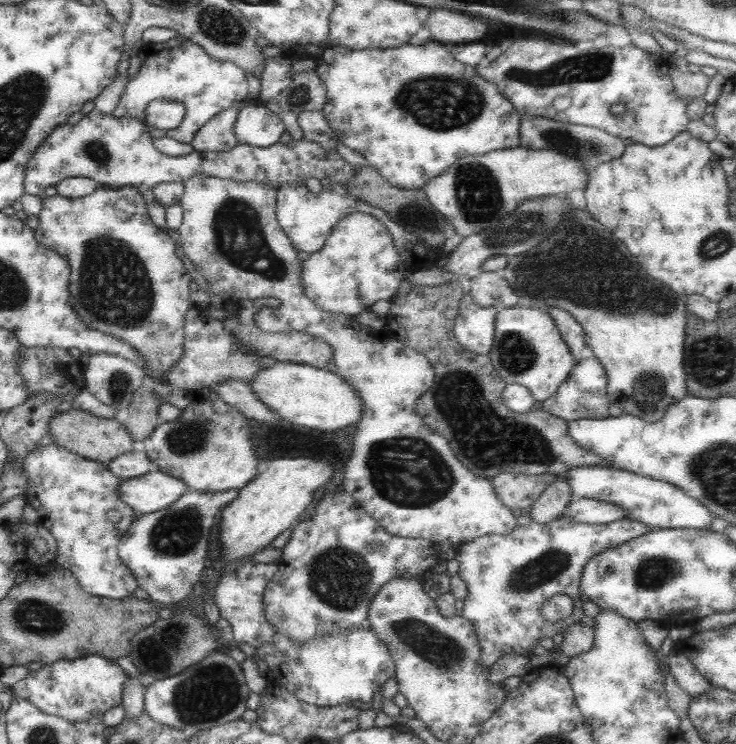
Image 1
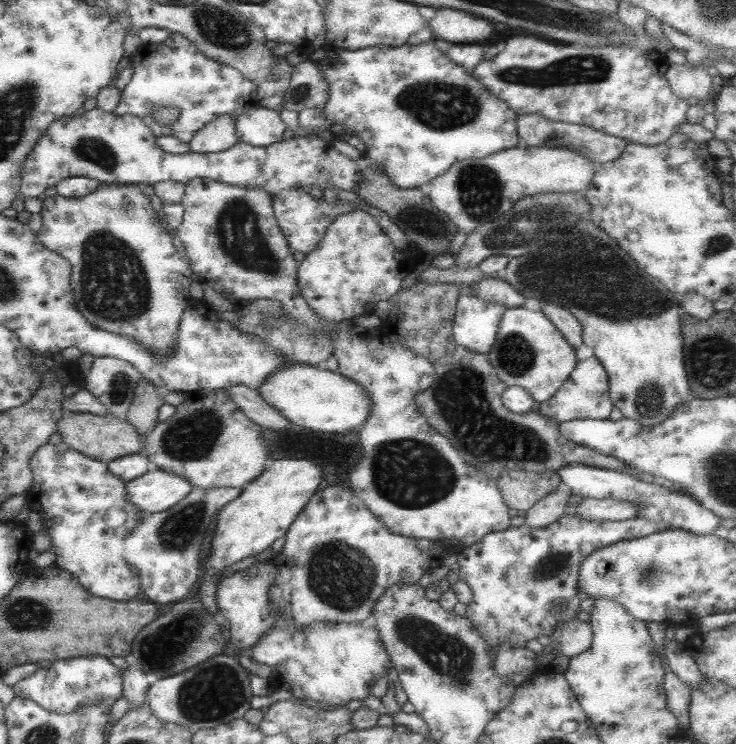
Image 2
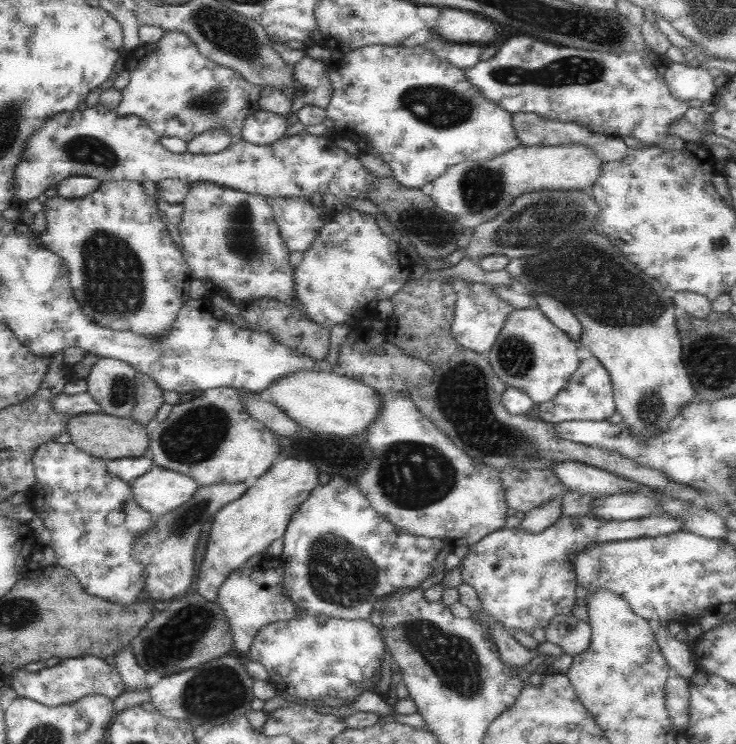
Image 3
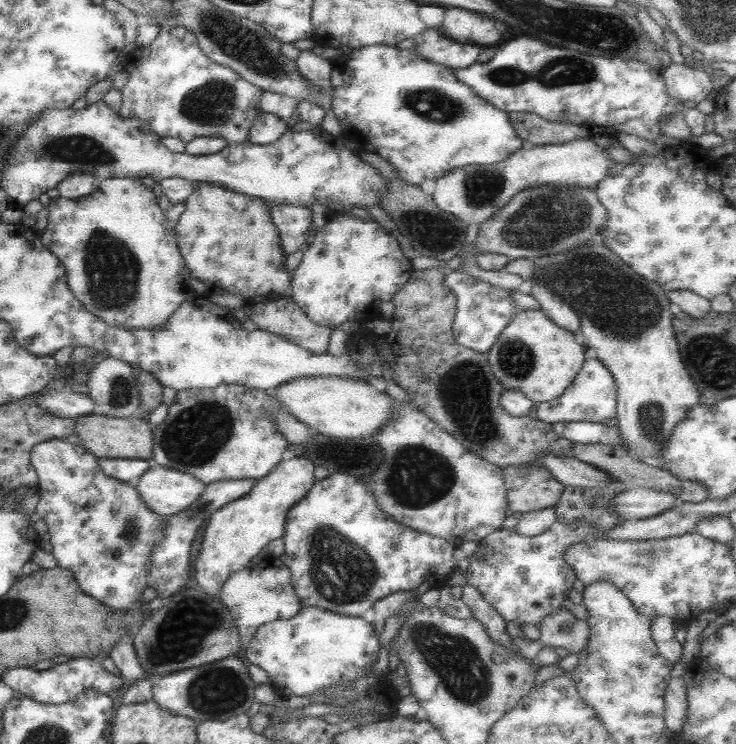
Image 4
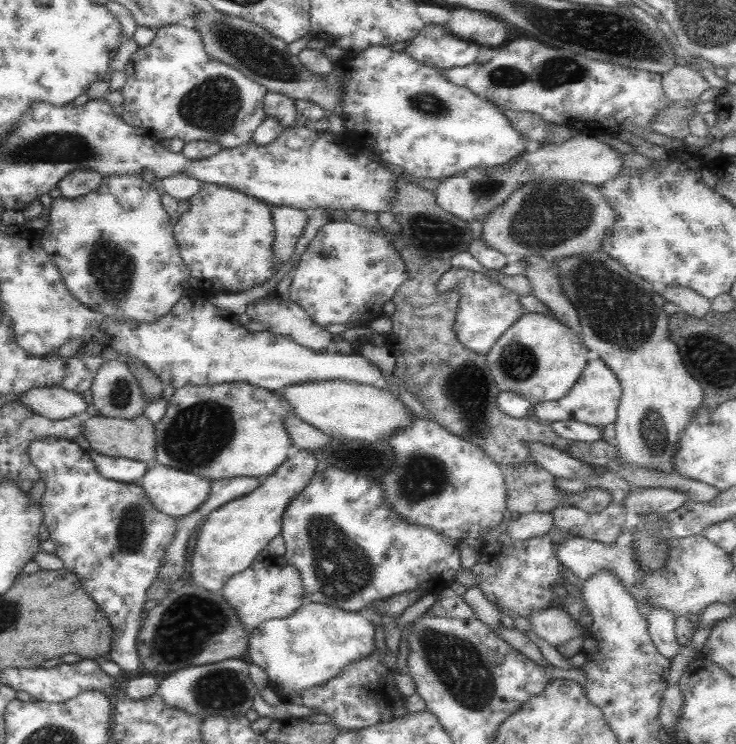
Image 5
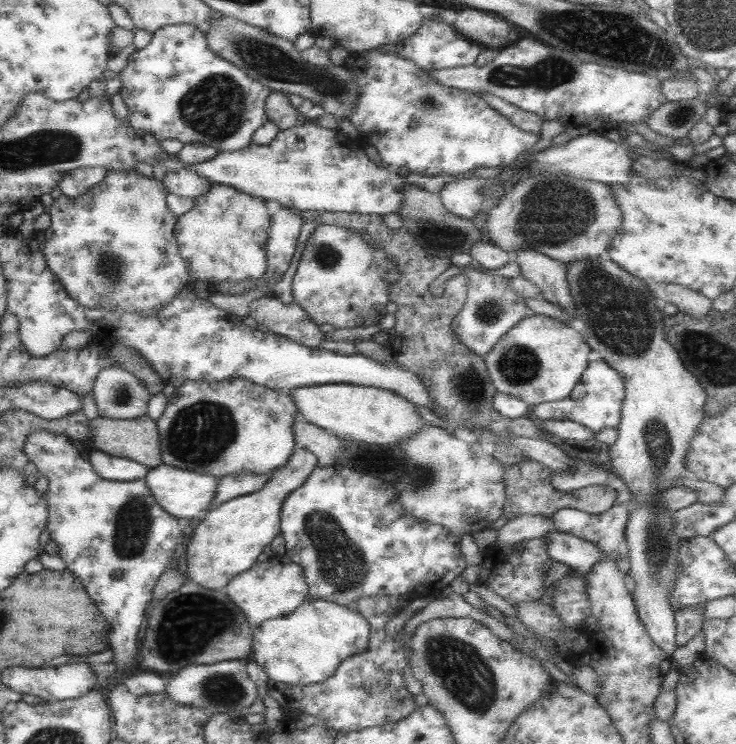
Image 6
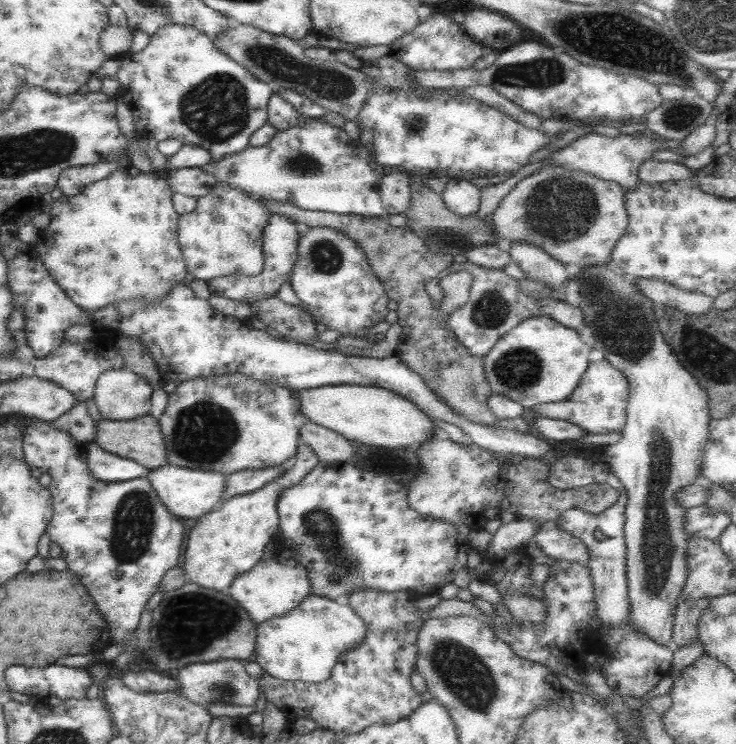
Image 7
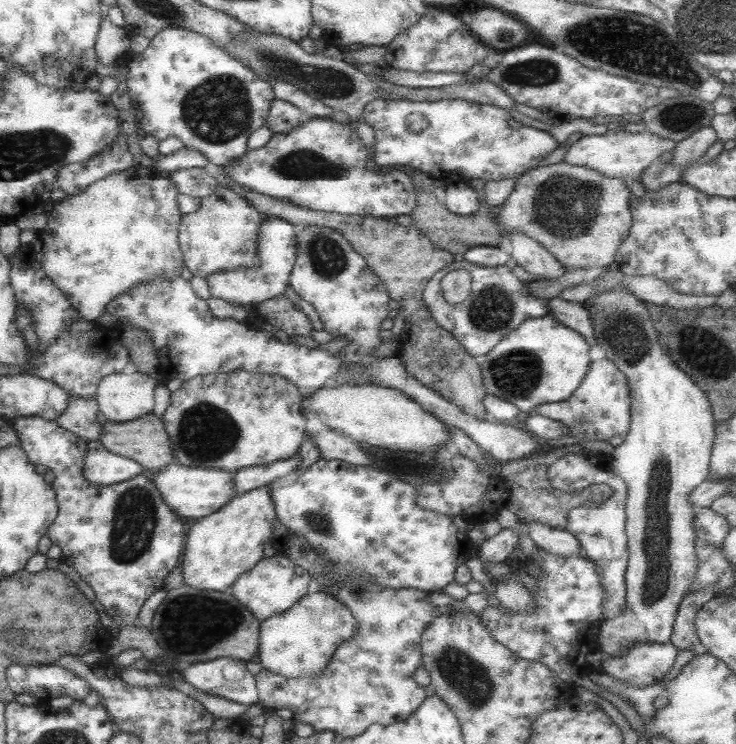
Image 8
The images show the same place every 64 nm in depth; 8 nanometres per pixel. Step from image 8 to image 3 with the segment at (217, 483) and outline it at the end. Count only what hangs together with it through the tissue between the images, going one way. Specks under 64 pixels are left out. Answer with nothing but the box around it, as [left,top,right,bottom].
[129,464,197,520]

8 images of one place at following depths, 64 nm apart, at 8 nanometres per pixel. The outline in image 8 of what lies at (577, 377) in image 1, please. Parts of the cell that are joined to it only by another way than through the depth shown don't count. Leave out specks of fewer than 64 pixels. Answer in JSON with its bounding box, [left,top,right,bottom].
[531,358,629,440]

